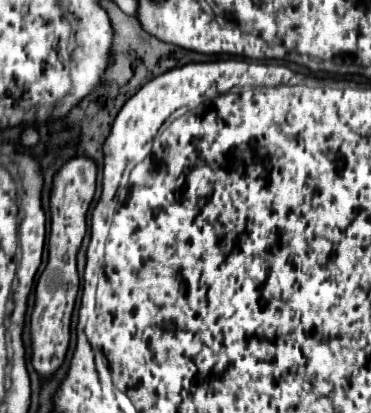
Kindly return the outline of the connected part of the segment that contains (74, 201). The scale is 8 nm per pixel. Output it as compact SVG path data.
M78 156L62 166L62 170L54 178L54 188L50 196L50 214L52 214L52 230L50 230L50 256L40 280L36 284L36 306L32 312L30 332L32 332L32 366L38 374L52 376L64 364L68 346L70 346L70 320L78 296L78 268L76 254L86 236L86 214L96 196L96 174L98 166L88 156Z

